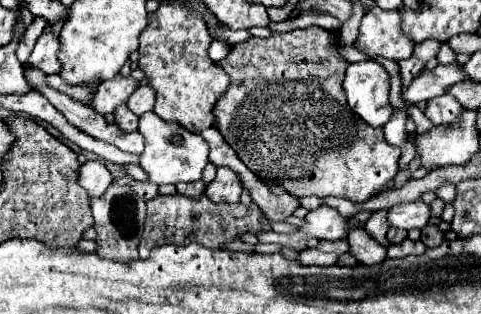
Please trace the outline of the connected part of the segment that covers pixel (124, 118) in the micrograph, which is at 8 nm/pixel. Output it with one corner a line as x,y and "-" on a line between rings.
126,104
118,106
114,112
116,124
124,130
124,132
134,132
138,128
138,116
134,112
130,112
130,108

